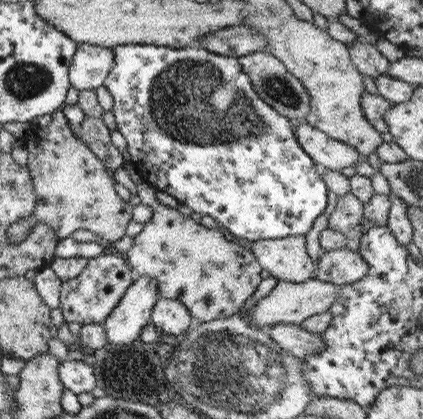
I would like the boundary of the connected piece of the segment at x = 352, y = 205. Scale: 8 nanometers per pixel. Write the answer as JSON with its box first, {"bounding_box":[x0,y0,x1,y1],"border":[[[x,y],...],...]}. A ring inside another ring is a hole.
{"bounding_box":[328,193,364,235],"border":[[[352,193],[339,195],[337,206],[328,219],[328,228],[339,230],[344,235],[354,225],[359,225],[364,219],[364,203]]]}

